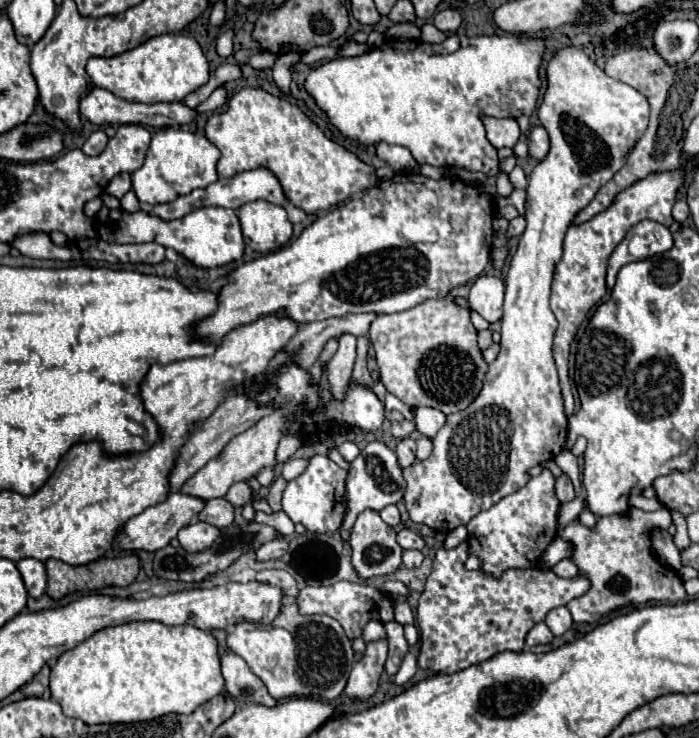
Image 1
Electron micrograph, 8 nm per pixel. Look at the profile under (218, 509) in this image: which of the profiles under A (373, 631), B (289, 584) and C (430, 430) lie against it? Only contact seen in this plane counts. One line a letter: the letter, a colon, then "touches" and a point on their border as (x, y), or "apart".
A: apart
B: apart
C: apart

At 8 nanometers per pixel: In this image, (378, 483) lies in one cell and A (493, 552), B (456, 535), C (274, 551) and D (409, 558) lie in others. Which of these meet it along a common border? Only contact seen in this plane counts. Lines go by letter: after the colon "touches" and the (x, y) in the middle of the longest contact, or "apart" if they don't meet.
A: apart
B: apart
C: apart
D: apart

